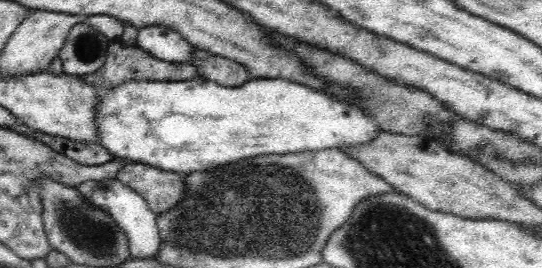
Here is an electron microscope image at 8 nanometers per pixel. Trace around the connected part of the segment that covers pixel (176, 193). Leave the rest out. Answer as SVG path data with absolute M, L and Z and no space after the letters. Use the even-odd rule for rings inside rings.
M131 161L117 178L144 198L156 217L173 210L185 198L185 176L175 172Z

